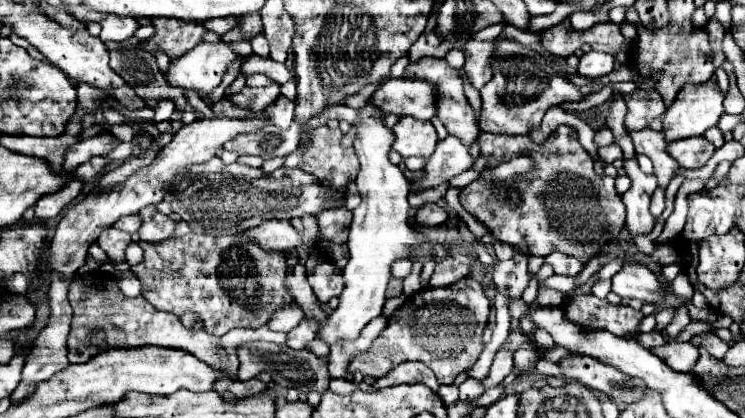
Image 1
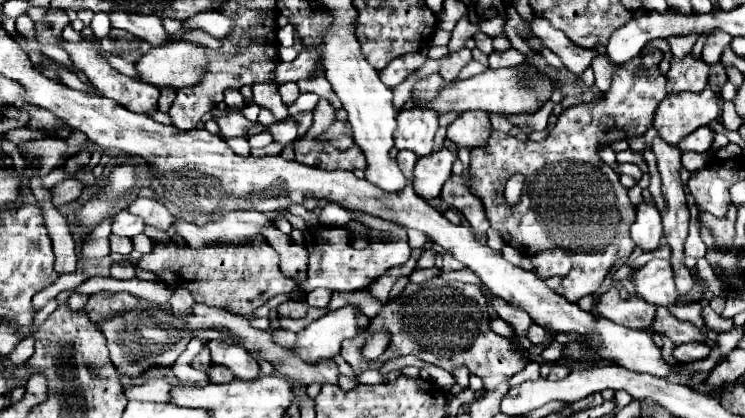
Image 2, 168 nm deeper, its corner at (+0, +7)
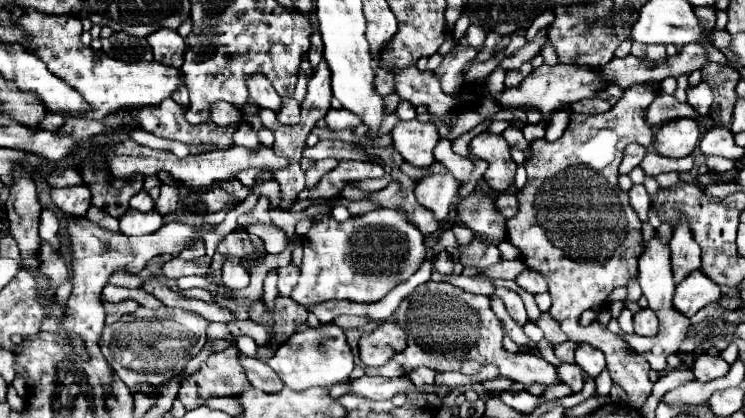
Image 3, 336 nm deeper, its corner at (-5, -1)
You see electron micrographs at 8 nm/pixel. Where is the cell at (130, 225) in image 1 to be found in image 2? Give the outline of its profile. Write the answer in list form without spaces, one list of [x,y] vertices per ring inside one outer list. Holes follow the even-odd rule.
[[[136,198],[134,204],[128,208],[128,212],[142,216],[148,226],[154,226],[158,230],[168,230],[170,224],[174,222],[174,216],[168,212],[164,204],[158,200],[148,200],[148,198]]]

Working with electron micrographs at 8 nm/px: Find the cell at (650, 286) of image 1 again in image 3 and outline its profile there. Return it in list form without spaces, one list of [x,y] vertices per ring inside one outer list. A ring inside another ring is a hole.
[[[695,270],[691,272],[691,276],[687,276],[681,284],[675,286],[673,306],[681,314],[691,318],[701,308],[705,308],[711,302],[717,302],[719,298],[721,298],[721,288],[713,280],[709,280],[701,270]]]

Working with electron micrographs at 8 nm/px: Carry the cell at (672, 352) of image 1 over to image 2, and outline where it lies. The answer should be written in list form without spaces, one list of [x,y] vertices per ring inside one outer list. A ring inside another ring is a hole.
[[[690,342],[690,344],[680,344],[674,348],[674,358],[678,362],[696,362],[696,360],[704,360],[708,358],[712,346],[708,346],[706,342]]]

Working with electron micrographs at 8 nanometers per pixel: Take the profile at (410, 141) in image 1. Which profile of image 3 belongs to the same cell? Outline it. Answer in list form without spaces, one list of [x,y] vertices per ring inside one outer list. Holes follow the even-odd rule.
[[[407,120],[399,122],[393,132],[393,148],[413,166],[431,166],[435,162],[433,148],[439,142],[439,130],[433,122]]]

